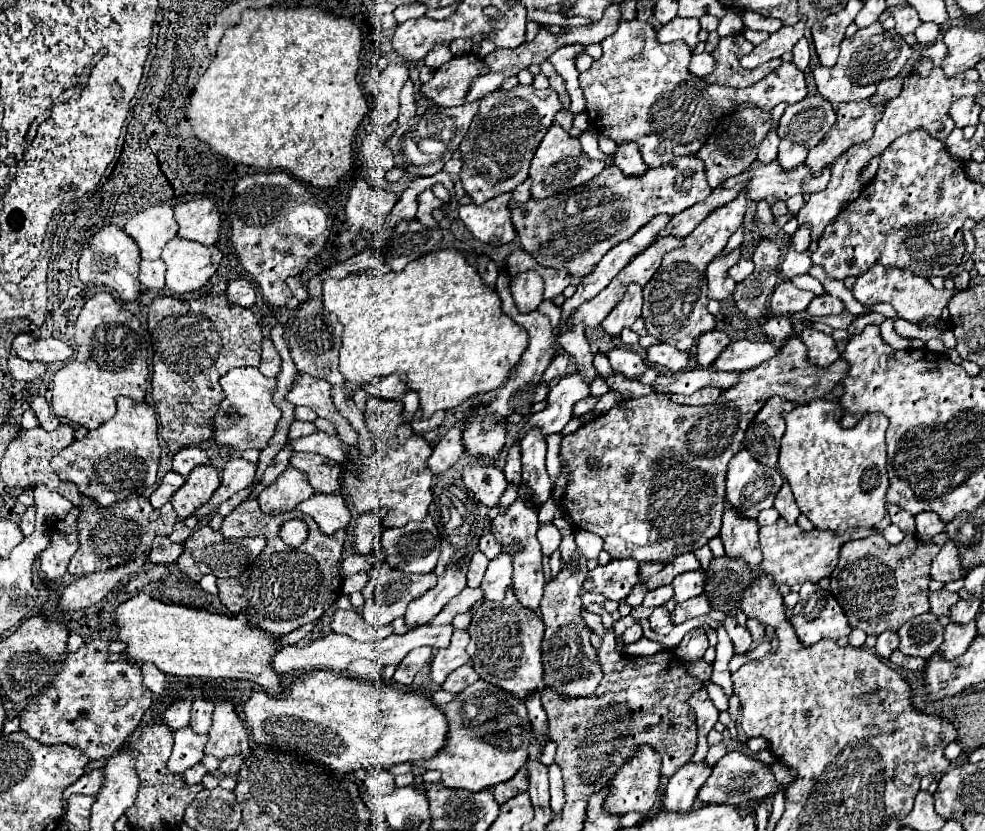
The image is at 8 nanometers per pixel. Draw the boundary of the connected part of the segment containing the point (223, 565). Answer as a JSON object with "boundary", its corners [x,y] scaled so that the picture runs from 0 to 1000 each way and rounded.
{"boundary":[[[204,632],[196,644],[190,646],[186,653],[186,665],[180,673],[180,682],[186,692],[190,692],[194,699],[202,699],[206,692],[216,690],[218,694],[241,694],[269,658],[269,649],[228,649],[222,639],[216,639],[212,632]]]}

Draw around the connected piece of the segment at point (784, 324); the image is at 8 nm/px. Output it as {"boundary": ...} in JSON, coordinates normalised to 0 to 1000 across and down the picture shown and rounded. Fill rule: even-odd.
{"boundary":[[[779,381],[773,391],[773,398],[785,410],[789,410],[789,408],[793,410],[793,408],[799,408],[801,403],[807,403],[805,391],[799,381]]]}

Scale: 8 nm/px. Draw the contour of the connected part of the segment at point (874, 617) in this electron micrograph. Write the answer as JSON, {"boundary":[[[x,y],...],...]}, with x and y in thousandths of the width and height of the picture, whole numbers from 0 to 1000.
{"boundary":[[[894,641],[872,651],[862,651],[852,663],[852,677],[842,694],[844,697],[842,711],[844,716],[848,716],[848,721],[852,721],[852,728],[856,730],[866,757],[874,757],[886,767],[890,767],[896,759],[913,759],[917,750],[943,735],[943,723],[941,723],[943,699],[945,699],[943,682],[951,665],[953,665],[951,656],[933,653],[929,644],[919,644],[919,649],[913,656],[901,653]]]}

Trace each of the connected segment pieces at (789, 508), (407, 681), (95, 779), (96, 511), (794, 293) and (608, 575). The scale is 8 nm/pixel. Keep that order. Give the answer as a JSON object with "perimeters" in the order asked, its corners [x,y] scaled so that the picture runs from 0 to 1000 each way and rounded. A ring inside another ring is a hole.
{"perimeters":[[[[797,579],[795,586],[791,588],[791,593],[787,596],[787,608],[785,608],[785,610],[791,615],[791,620],[793,620],[799,629],[803,629],[803,632],[809,629],[809,622],[811,622],[813,617],[811,617],[809,608],[807,608],[807,600],[805,600],[805,593],[803,593],[799,579]]],[[[438,779],[419,781],[419,783],[413,786],[411,793],[405,798],[405,803],[403,803],[401,812],[399,812],[399,819],[405,822],[405,824],[409,824],[409,827],[417,824],[419,815],[421,815],[427,805],[436,803],[438,791],[440,791],[440,781],[438,781]]],[[[94,925],[90,930],[82,933],[76,945],[70,945],[64,952],[64,976],[68,976],[68,961],[70,961],[72,954],[92,954],[92,957],[96,957],[103,947],[103,940],[105,940],[105,925]]],[[[139,593],[111,610],[101,610],[92,600],[84,598],[80,625],[78,625],[80,661],[70,675],[70,690],[80,697],[96,687],[109,687],[109,685],[123,682],[143,668],[149,668],[153,663],[155,649],[159,644],[174,644],[178,629],[180,629],[180,620],[174,605],[168,605],[163,613],[155,613],[151,600]]],[[[793,338],[783,353],[781,379],[803,379],[817,374],[825,357],[827,355],[823,355],[823,350],[809,348],[803,338]]],[[[620,673],[616,680],[608,680],[596,690],[592,709],[600,714],[612,714],[616,721],[622,723],[630,723],[641,714],[643,704],[647,702],[647,690],[649,677],[645,673]]]]}

